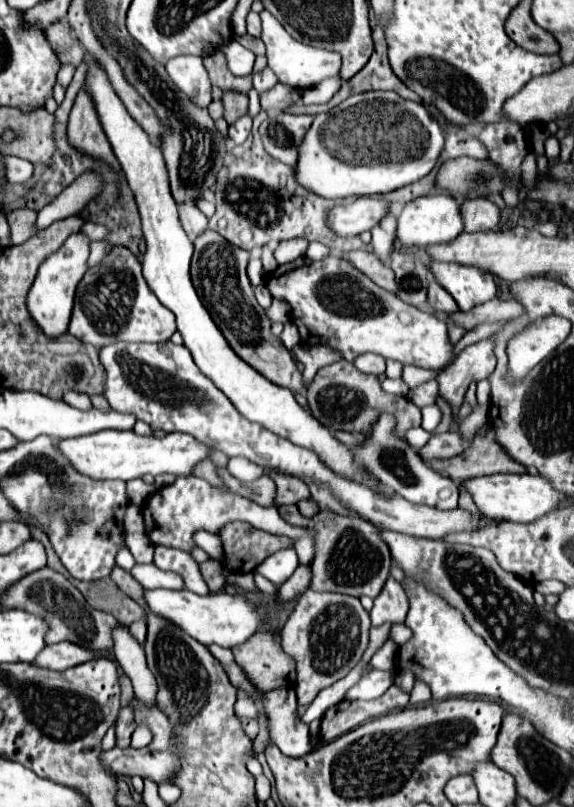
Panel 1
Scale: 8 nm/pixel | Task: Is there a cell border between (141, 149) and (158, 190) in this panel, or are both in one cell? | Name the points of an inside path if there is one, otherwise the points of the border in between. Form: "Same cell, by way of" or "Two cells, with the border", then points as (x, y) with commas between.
Same cell, by way of (160, 184)

